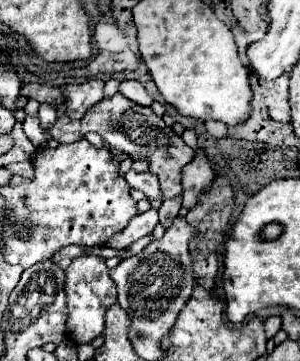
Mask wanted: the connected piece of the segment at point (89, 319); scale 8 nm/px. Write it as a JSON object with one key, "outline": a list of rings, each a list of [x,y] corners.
{"outline":[[[77,256],[69,268],[65,270],[65,294],[67,294],[67,306],[69,306],[69,318],[67,318],[67,336],[77,344],[89,344],[93,338],[97,338],[103,332],[105,312],[109,306],[117,304],[117,290],[115,282],[109,276],[109,268],[101,256]]]}

